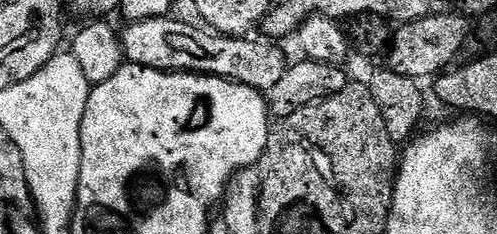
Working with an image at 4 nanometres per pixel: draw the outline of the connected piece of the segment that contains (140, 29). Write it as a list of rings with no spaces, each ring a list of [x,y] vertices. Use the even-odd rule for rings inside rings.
[[[174,16],[152,18],[128,23],[119,34],[119,49],[126,63],[146,66],[152,70],[180,72],[183,74],[205,74],[208,78],[226,78],[252,90],[268,92],[275,88],[287,65],[280,45],[269,40],[252,42],[252,37],[229,38],[200,25],[180,22]]]

